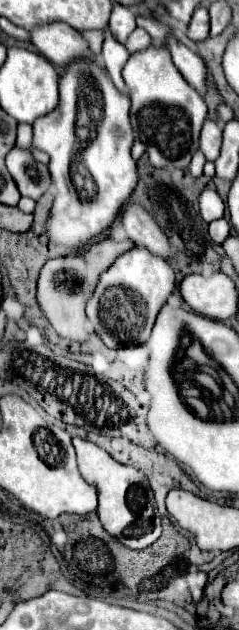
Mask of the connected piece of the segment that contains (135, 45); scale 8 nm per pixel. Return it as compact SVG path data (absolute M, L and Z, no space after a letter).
M136 27L136 29L132 31L132 35L128 37L128 41L126 41L126 49L128 49L130 53L136 53L136 51L142 51L142 49L146 49L150 43L152 43L150 35L148 35L144 29Z

